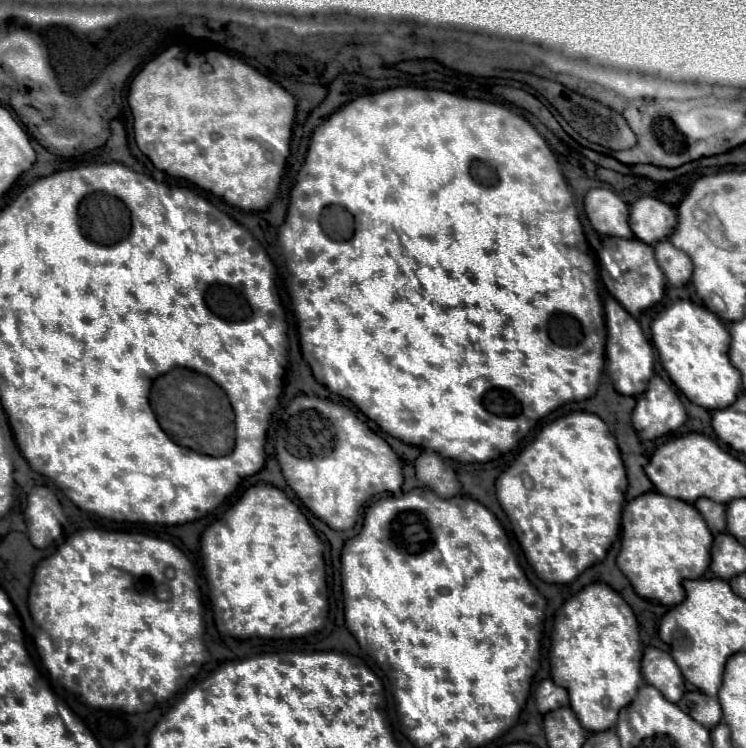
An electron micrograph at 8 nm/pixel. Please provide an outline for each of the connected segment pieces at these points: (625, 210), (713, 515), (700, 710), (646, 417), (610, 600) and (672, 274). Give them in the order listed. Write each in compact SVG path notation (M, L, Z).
M593 188L585 196L585 212L601 236L633 238L629 228L629 206L609 188Z
M699 498L695 502L695 508L703 514L703 518L713 534L725 532L725 506L723 504L717 504L709 498Z
M687 692L681 698L679 708L683 712L691 714L691 718L695 718L699 724L703 724L709 730L721 722L717 698L711 698L707 694L703 694L703 692Z
M653 376L647 384L647 390L637 396L633 410L633 428L643 440L655 440L669 432L675 432L687 420L687 412L675 394L675 390Z
M589 584L577 596L563 604L563 608L555 616L553 634L548 642L542 642L550 657L550 676L557 686L563 686L569 692L569 704L575 710L575 716L589 732L611 730L615 728L617 714L625 708L631 698L635 698L639 684L643 682L641 676L641 656L643 646L639 640L639 624L631 606L607 584Z
M661 240L655 244L655 258L671 286L685 286L689 282L693 274L693 262L669 240Z

